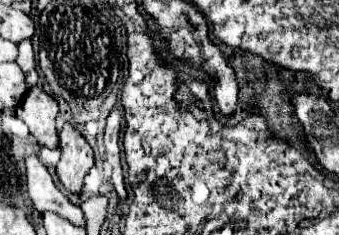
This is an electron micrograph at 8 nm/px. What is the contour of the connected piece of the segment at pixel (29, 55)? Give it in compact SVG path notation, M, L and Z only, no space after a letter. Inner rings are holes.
M30 39L18 43L18 49L20 49L20 55L18 55L16 63L22 69L22 73L26 75L26 83L32 87L32 85L38 83L38 73L36 73L36 59L34 59L34 51L32 51Z

